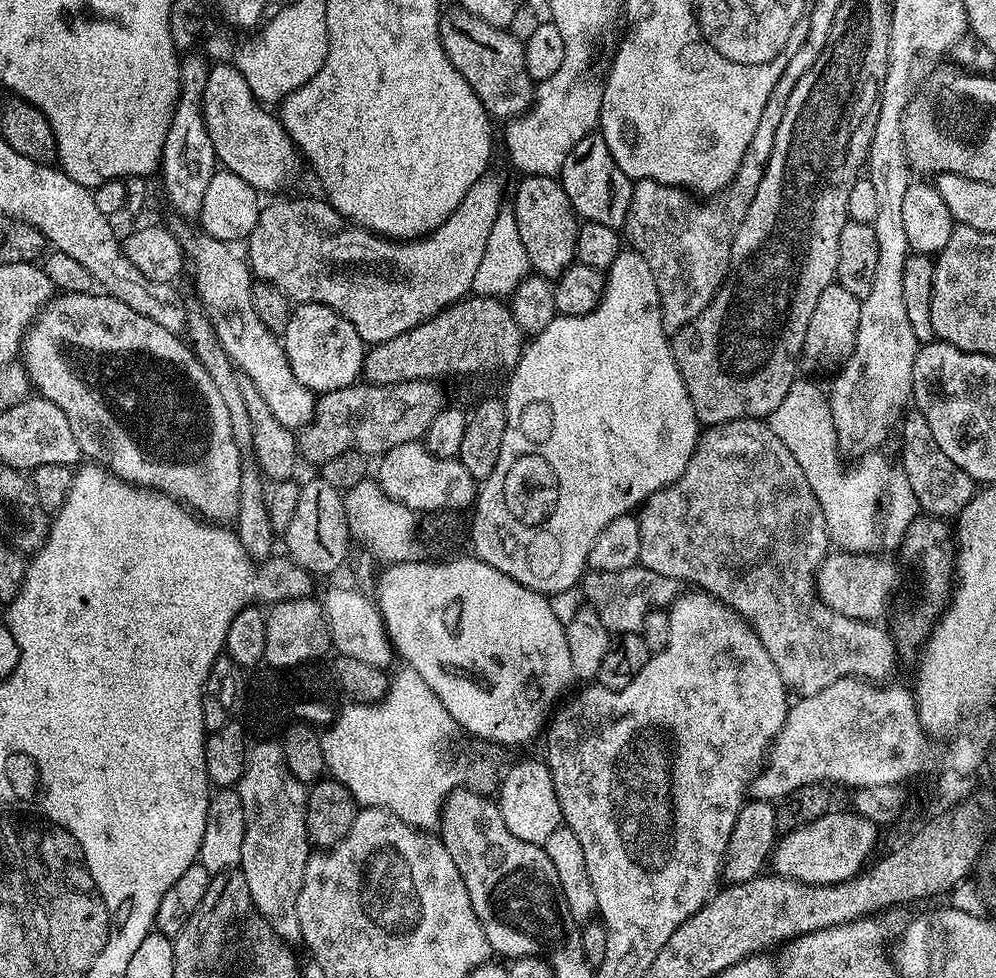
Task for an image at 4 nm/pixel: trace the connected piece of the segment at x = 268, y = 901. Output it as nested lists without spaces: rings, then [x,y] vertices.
[[[258,742],[252,762],[244,767],[244,773],[238,785],[240,805],[244,811],[244,837],[240,847],[239,869],[244,873],[246,886],[250,886],[250,898],[266,918],[268,925],[289,946],[301,943],[300,923],[298,922],[298,894],[302,890],[302,878],[306,874],[306,862],[312,853],[312,845],[306,834],[305,798],[307,789],[290,774],[284,761],[284,751],[279,743]]]

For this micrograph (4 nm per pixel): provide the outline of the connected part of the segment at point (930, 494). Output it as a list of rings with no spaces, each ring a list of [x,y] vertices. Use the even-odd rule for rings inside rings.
[[[915,408],[905,411],[900,422],[899,432],[902,436],[900,465],[906,474],[907,482],[910,483],[910,490],[918,499],[921,511],[925,515],[941,518],[952,518],[959,515],[961,509],[976,493],[975,481],[958,466],[954,466],[950,458],[947,458],[946,454],[939,450],[930,426],[927,425],[926,418],[922,417],[920,411]]]

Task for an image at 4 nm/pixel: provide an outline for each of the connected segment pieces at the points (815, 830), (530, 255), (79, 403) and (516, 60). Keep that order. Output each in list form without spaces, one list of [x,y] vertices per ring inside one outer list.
[[[830,810],[822,818],[803,824],[792,832],[783,833],[776,840],[770,855],[771,871],[777,876],[784,876],[786,879],[804,884],[836,884],[851,880],[869,863],[868,855],[876,848],[876,832],[878,832],[878,826],[873,820],[862,818],[851,810],[845,810],[845,812]]]
[[[529,175],[523,179],[516,188],[510,215],[518,222],[528,267],[537,276],[561,276],[576,260],[576,239],[580,229],[576,211],[570,206],[570,198],[566,198],[566,190],[559,179]]]
[[[53,295],[25,332],[19,355],[35,391],[66,414],[81,457],[107,468],[130,485],[174,497],[211,523],[224,526],[235,521],[242,482],[242,449],[234,438],[222,393],[206,374],[206,366],[177,333],[158,326],[158,322],[138,314],[138,310],[130,310],[118,298],[96,295]]]
[[[453,6],[449,12],[447,9],[440,17],[440,41],[445,54],[448,55],[450,62],[458,70],[458,74],[462,74],[462,78],[466,78],[466,82],[470,82],[474,94],[478,94],[478,98],[489,117],[496,119],[497,116],[498,119],[502,120],[501,122],[509,122],[522,116],[531,107],[534,82],[530,78],[530,74],[524,70],[526,66],[524,46],[522,41],[512,36],[507,28],[490,26],[486,22],[482,22],[482,18],[470,14],[464,8]]]

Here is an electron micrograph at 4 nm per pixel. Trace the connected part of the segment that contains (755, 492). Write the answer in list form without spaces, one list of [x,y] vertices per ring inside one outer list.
[[[763,419],[734,420],[705,427],[696,439],[696,448],[682,475],[670,486],[658,490],[649,500],[644,501],[638,509],[638,519],[641,540],[638,564],[654,570],[655,573],[681,580],[685,585],[695,586],[701,592],[709,592],[711,596],[733,608],[743,620],[752,625],[762,646],[766,646],[766,654],[770,654],[774,666],[778,666],[778,674],[782,674],[782,682],[788,687],[789,693],[797,697],[818,694],[818,690],[826,690],[830,682],[838,682],[847,676],[855,676],[869,682],[891,681],[888,679],[896,668],[896,660],[898,661],[891,635],[885,629],[883,632],[879,623],[846,618],[830,610],[816,595],[816,571],[820,569],[820,563],[830,551],[826,518],[822,514],[822,506],[814,490],[810,490],[810,482],[806,482],[806,474],[802,474],[802,466],[798,466],[794,454],[786,450],[782,440],[774,434],[774,430],[770,430],[770,426]]]

